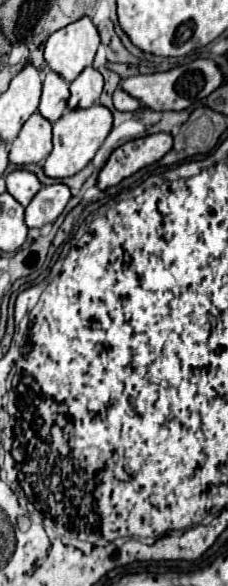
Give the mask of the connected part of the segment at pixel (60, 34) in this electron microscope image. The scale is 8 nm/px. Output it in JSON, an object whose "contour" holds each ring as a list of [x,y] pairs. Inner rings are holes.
{"contour":[[[82,17],[48,37],[44,59],[52,71],[70,83],[82,73],[82,69],[92,65],[98,45],[98,29],[90,17]]]}

